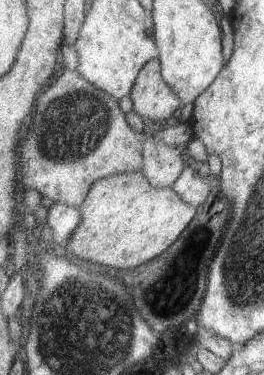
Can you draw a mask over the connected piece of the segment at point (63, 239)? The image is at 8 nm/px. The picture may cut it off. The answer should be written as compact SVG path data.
M63 202L53 203L48 209L46 224L52 229L52 240L64 246L83 220L80 207Z

